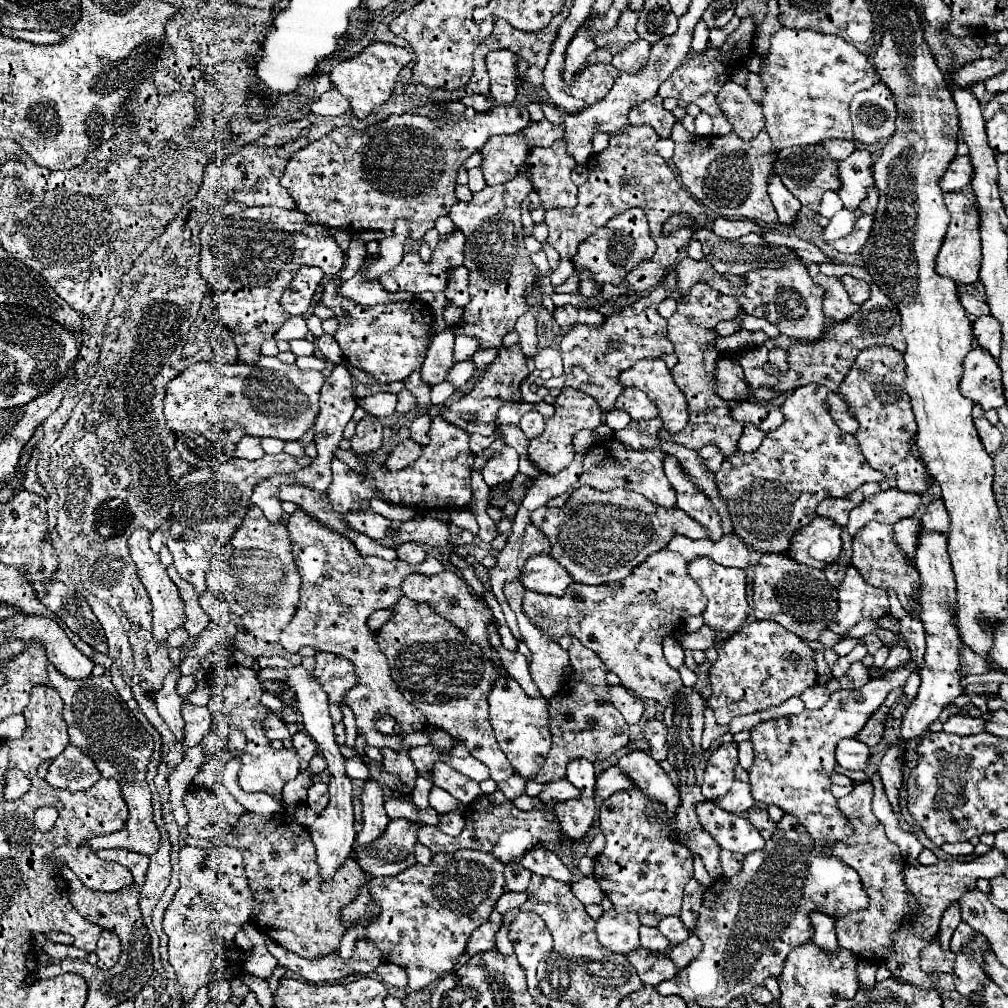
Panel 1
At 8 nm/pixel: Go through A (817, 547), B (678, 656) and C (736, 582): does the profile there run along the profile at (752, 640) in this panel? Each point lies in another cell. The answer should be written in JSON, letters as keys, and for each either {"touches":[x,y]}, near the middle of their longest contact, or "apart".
{"A":"apart","B":"apart","C":{"touches":[735,633]}}

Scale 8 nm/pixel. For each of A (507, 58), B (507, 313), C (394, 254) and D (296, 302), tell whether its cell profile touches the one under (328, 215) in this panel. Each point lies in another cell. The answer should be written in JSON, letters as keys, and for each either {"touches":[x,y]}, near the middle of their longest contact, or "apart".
{"A":{"touches":[503,104]},"B":{"touches":[451,207]},"C":{"touches":[407,220]},"D":"apart"}

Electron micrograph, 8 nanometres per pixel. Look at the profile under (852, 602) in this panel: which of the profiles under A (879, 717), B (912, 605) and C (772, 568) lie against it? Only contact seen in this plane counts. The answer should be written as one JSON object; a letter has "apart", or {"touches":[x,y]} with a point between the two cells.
{"A":"apart","B":{"touches":[865,581]},"C":{"touches":[836,610]}}

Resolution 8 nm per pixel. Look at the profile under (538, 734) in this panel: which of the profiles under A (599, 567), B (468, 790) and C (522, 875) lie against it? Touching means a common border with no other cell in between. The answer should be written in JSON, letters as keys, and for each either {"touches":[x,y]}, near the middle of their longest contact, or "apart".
{"A":"apart","B":"apart","C":"apart"}

